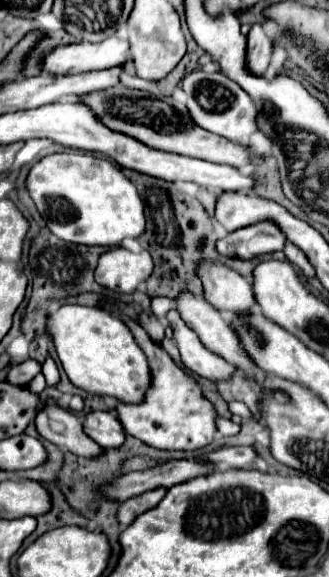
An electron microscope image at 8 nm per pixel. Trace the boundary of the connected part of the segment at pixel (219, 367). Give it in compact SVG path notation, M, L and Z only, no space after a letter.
M171 309L171 313L165 317L165 323L173 329L177 347L181 351L181 361L185 363L185 367L189 371L193 371L195 375L209 379L213 383L233 379L233 375L237 373L235 365L227 363L221 355L209 351L201 343L201 339L195 335L195 331L191 331L183 323L183 319L179 317L179 313L175 309Z

